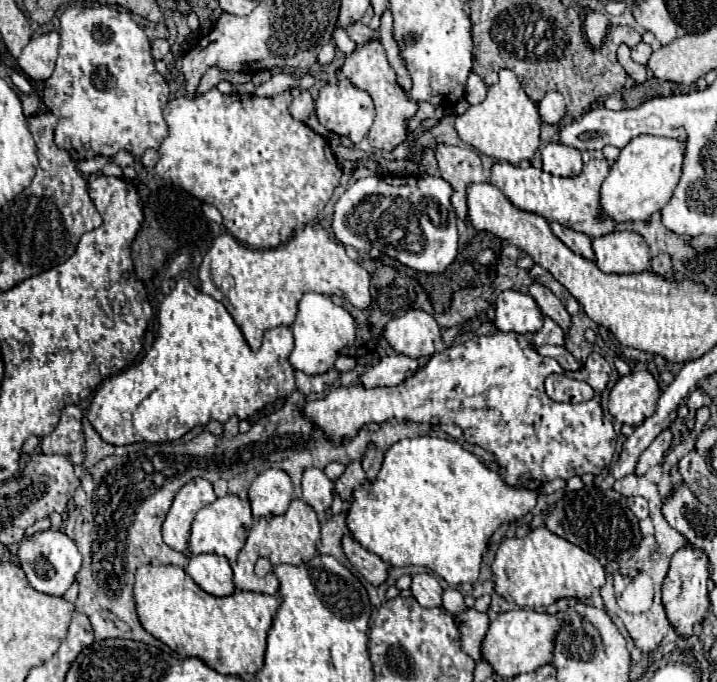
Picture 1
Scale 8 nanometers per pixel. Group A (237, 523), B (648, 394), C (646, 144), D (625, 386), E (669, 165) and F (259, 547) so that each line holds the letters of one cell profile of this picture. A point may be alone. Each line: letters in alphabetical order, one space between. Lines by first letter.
A
B D
C E
F

